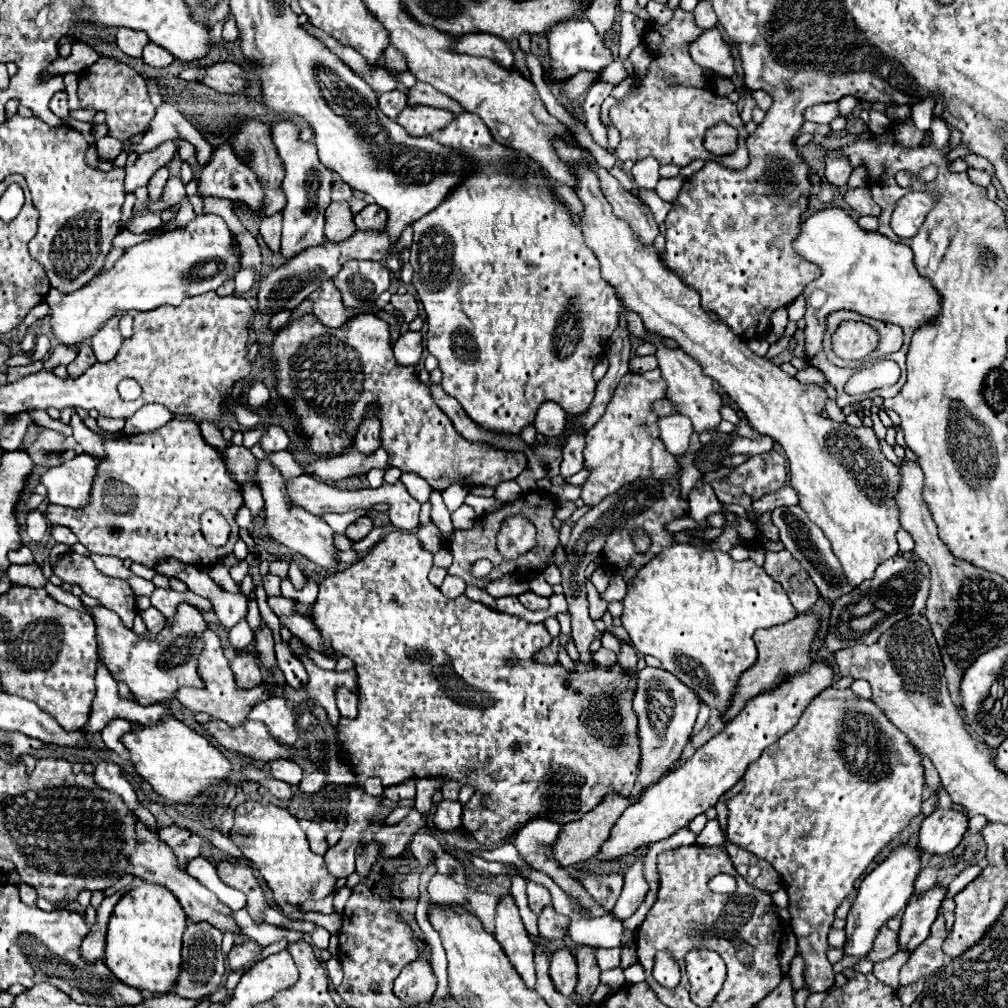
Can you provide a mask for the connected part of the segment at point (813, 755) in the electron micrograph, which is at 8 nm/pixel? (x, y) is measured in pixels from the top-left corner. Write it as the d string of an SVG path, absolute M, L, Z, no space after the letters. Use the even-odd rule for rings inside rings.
M829 686L809 702L792 730L763 750L759 760L751 764L749 774L743 776L741 792L725 802L729 808L727 838L767 860L781 874L789 896L797 954L805 962L803 976L809 992L825 992L833 986L833 970L825 950L835 910L881 848L921 812L923 784L921 756L875 702L859 698L851 688L839 690Z

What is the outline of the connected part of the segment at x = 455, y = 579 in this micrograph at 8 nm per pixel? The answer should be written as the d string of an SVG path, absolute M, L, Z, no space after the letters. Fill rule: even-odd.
M447 576L445 580L443 580L443 584L439 586L439 590L447 596L447 598L457 598L457 596L461 596L463 592L465 592L465 582L459 578L459 576Z

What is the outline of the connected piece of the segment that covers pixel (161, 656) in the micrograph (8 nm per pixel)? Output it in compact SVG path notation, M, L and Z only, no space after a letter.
M181 602L177 606L177 612L167 618L165 628L155 636L155 640L135 636L133 630L123 628L123 622L119 616L115 616L115 612L103 606L89 608L89 614L95 620L97 628L99 660L107 666L117 682L125 682L129 686L131 698L141 706L169 700L173 698L177 688L183 686L203 688L203 680L197 674L197 656L203 650L201 634L207 624L195 606Z

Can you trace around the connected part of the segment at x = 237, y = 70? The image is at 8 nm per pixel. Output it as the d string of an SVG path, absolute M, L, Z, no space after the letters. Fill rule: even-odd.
M219 62L201 70L197 74L197 82L223 94L235 94L245 88L245 72L233 62Z

